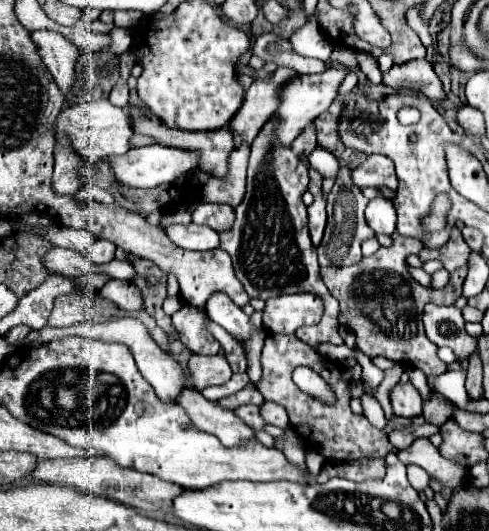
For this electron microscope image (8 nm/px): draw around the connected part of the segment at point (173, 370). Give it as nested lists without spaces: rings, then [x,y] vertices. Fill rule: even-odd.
[[[120,317],[120,319],[110,319],[106,323],[82,323],[82,325],[72,325],[72,327],[62,327],[62,329],[54,329],[50,325],[46,325],[44,329],[40,331],[30,331],[26,335],[26,339],[22,341],[22,345],[28,345],[28,347],[38,347],[38,345],[44,345],[44,343],[50,343],[54,339],[62,339],[62,337],[68,337],[68,335],[84,335],[84,337],[96,337],[96,339],[102,339],[102,341],[116,341],[116,343],[126,343],[132,353],[134,353],[134,359],[136,359],[136,365],[138,369],[142,371],[142,375],[148,379],[148,383],[154,387],[158,399],[162,403],[174,403],[176,397],[182,393],[184,385],[186,385],[186,373],[182,369],[182,365],[172,359],[168,353],[164,353],[156,343],[154,339],[148,335],[146,327],[134,319],[134,317]]]

